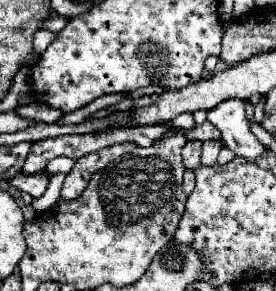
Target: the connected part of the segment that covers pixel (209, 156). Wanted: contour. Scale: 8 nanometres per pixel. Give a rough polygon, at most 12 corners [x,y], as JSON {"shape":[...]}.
{"shape":[[212,141],[204,145],[200,163],[204,167],[214,165],[222,149],[220,145],[212,145]]}

